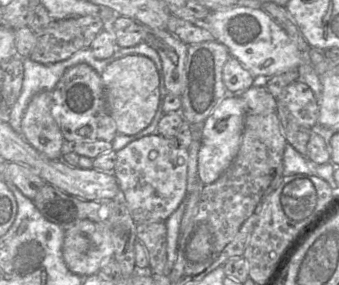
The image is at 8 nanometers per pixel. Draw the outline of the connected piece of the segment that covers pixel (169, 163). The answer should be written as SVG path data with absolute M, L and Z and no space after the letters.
M155 133L130 142L123 149L116 152L117 159L113 170L123 201L136 223L165 222L165 220L179 207L187 195L188 149L179 145L177 139L166 138Z

